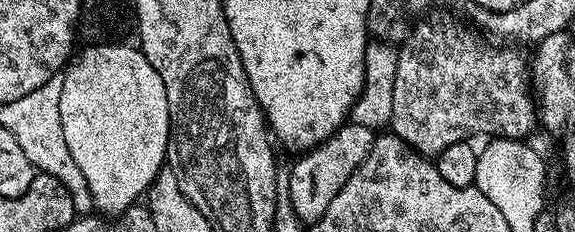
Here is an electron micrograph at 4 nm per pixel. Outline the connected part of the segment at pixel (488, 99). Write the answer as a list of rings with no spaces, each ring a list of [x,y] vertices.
[[[424,17],[415,23],[398,47],[399,59],[393,76],[393,112],[390,133],[409,144],[428,160],[439,157],[449,144],[464,141],[467,134],[526,139],[535,130],[535,102],[527,87],[527,62],[515,50],[494,50],[476,42],[469,31],[451,18]]]

